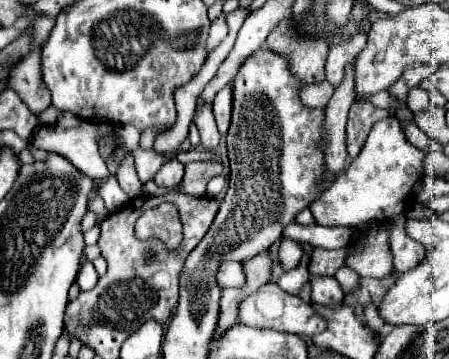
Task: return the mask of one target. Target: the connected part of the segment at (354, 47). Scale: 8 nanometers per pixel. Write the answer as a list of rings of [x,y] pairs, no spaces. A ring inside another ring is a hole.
[[[358,30],[354,34],[354,38],[346,44],[340,46],[332,46],[328,52],[328,60],[326,60],[326,78],[328,82],[337,88],[344,78],[344,66],[368,44],[368,32],[366,30]]]

